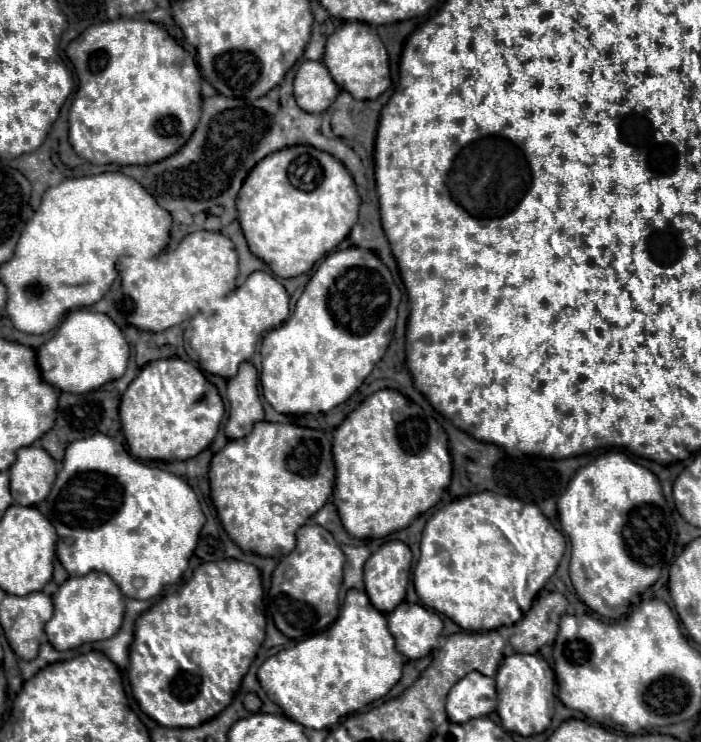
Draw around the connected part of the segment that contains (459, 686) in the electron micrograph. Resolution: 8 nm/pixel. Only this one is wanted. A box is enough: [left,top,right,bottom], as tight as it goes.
[446,672,496,724]

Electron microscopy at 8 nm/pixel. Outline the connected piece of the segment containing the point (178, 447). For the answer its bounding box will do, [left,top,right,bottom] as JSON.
[120,358,224,460]

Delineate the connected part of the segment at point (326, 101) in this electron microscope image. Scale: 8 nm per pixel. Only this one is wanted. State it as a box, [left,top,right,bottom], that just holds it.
[294,62,338,112]

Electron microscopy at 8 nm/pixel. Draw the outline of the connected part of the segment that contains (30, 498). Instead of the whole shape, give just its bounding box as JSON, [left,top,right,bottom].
[10,446,56,506]

